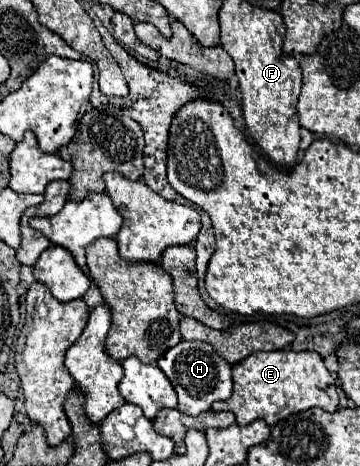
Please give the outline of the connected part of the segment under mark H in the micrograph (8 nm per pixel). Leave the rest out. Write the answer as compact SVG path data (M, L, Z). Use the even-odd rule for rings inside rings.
M179 342L177 346L169 348L157 364L173 384L179 396L177 410L183 414L199 416L201 412L209 410L215 400L227 400L233 392L231 366L207 342Z

